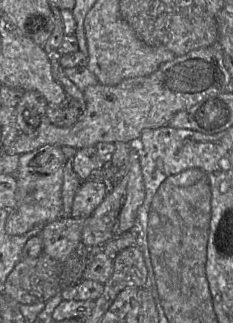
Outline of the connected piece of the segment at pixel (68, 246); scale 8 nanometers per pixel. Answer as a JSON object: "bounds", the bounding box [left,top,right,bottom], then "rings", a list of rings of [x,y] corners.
{"bounds":[40,216,88,261],"rings":[[[62,216],[59,219],[45,224],[40,235],[43,239],[43,253],[61,261],[72,252],[80,249],[81,234],[88,218],[74,218]]]}

